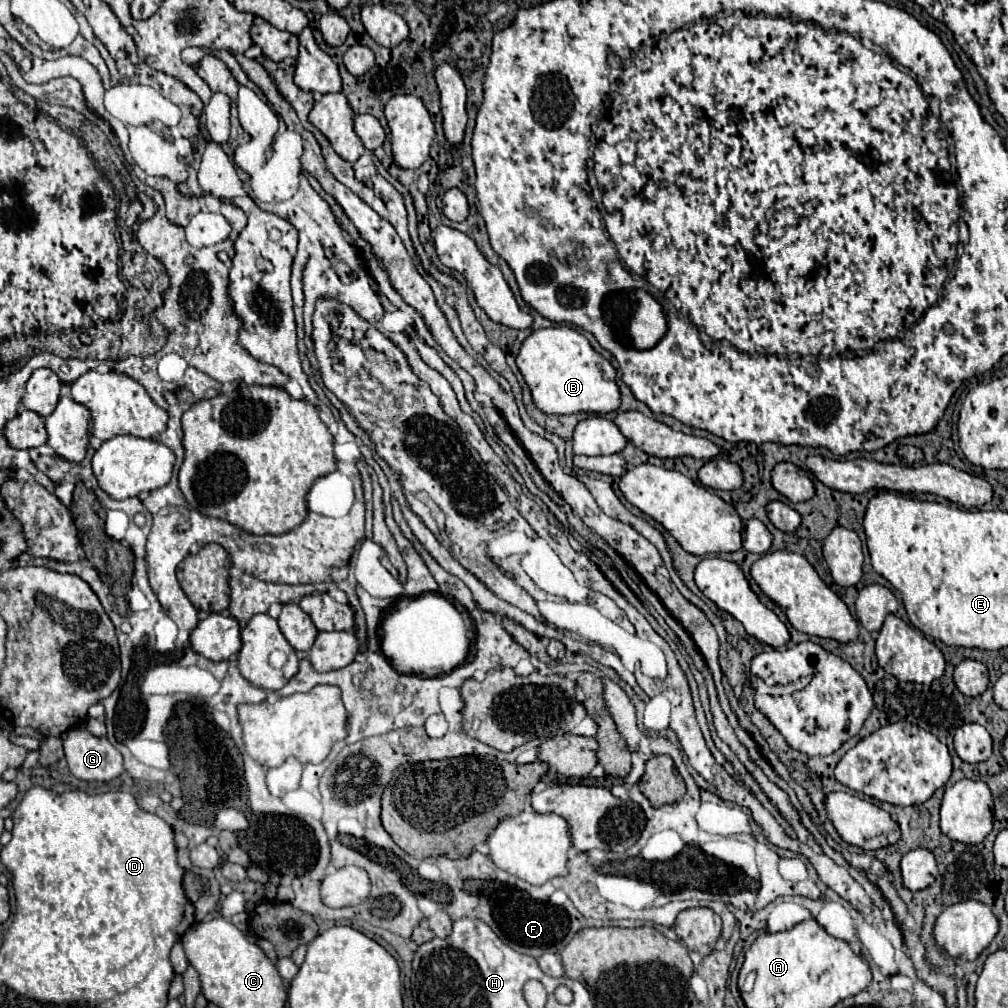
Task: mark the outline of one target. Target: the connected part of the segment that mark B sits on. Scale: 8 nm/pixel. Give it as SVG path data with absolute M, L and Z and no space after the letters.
M552 326L534 330L518 352L516 364L526 378L536 406L544 414L576 414L596 412L608 414L618 410L622 394L616 384L614 366L598 354L588 338L568 326Z

